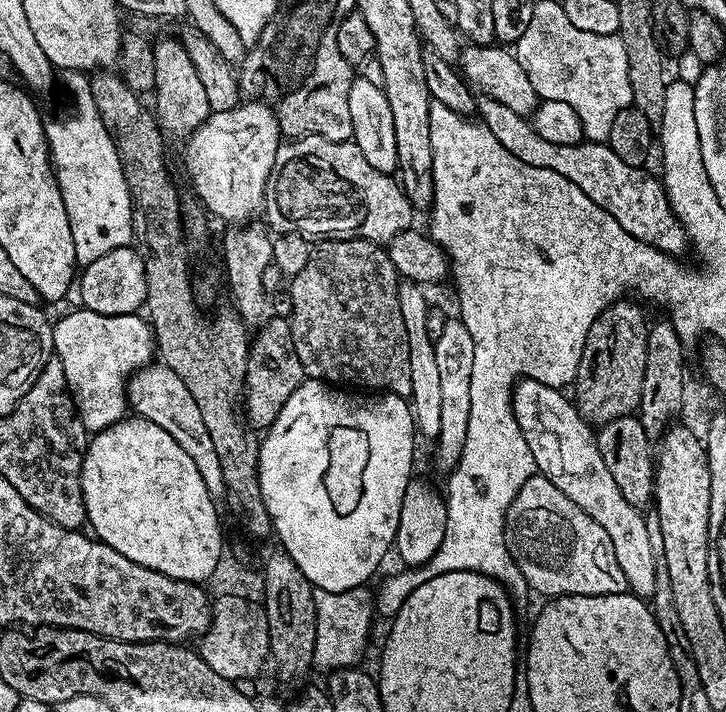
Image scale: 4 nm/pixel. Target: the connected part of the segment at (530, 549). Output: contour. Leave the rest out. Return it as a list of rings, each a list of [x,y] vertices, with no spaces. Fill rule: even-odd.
[[[539,474],[531,476],[522,490],[510,502],[510,510],[506,510],[504,519],[504,541],[512,555],[512,561],[518,566],[522,578],[526,578],[529,589],[533,593],[541,592],[544,598],[558,596],[605,596],[629,591],[626,574],[622,574],[622,566],[618,566],[618,557],[614,555],[614,546],[610,542],[610,534],[579,508],[554,482],[550,482]]]

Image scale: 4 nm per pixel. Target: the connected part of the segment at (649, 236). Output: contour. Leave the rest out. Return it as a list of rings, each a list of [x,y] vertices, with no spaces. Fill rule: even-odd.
[[[480,96],[476,102],[476,112],[485,128],[518,158],[518,162],[526,162],[526,166],[538,166],[538,170],[554,170],[554,174],[562,174],[574,186],[586,194],[604,212],[611,214],[638,242],[646,242],[667,256],[683,257],[684,251],[689,251],[690,241],[688,231],[674,214],[668,201],[659,175],[651,176],[647,167],[635,168],[626,166],[621,158],[614,154],[614,150],[604,142],[581,142],[570,146],[558,146],[558,142],[550,142],[534,130],[534,126],[525,117],[514,114],[510,106],[502,106],[489,96]],[[481,116],[481,117],[480,117]]]

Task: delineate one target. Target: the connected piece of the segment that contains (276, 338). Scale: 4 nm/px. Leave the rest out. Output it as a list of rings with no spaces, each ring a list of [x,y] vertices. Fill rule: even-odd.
[[[265,319],[255,332],[256,337],[251,337],[248,350],[242,412],[253,429],[266,430],[272,425],[274,418],[278,418],[278,410],[286,406],[286,398],[290,398],[290,394],[298,390],[298,386],[306,377],[302,370],[302,362],[298,362],[298,354],[294,350],[292,326],[287,319]]]

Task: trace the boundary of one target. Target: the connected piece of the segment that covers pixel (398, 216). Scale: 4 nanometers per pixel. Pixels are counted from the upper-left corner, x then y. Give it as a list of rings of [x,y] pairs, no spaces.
[[[298,136],[285,139],[281,143],[276,155],[276,167],[271,178],[268,179],[268,185],[264,191],[264,203],[262,205],[262,216],[265,216],[263,219],[273,233],[300,232],[309,238],[360,237],[383,246],[387,245],[389,240],[393,240],[402,230],[413,227],[414,220],[412,220],[412,215],[414,215],[414,209],[410,201],[408,201],[408,196],[404,193],[403,188],[400,187],[399,183],[389,173],[374,170],[374,166],[370,166],[370,162],[366,162],[366,157],[362,155],[362,150],[358,150],[355,142],[352,140],[327,140],[321,136]]]

